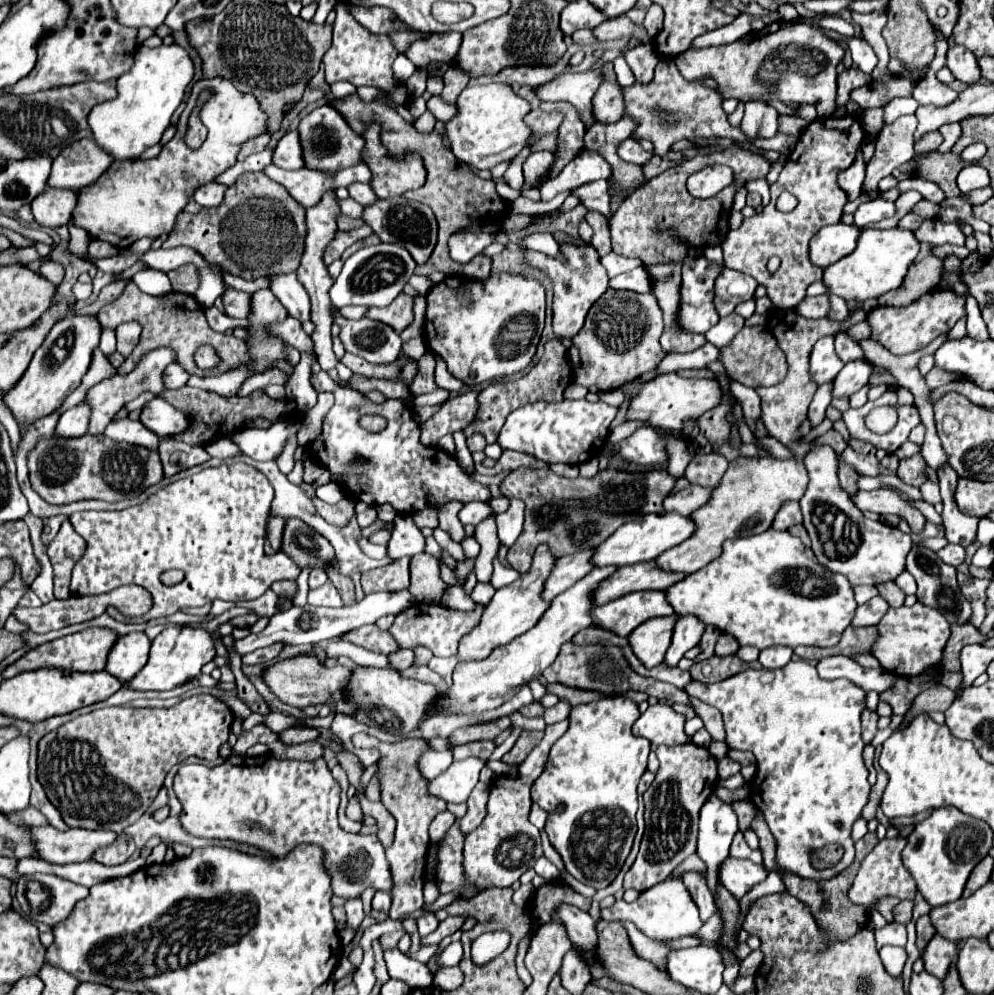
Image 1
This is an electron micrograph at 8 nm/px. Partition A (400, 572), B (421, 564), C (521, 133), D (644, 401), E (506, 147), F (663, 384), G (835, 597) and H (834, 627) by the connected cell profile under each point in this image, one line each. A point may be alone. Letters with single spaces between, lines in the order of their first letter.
A
B
C E
D F
G H

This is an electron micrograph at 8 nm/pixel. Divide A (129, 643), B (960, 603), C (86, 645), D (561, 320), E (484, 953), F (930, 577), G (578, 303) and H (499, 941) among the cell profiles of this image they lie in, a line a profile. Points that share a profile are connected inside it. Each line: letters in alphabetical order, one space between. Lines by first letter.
A
B F
C
D G
E H

